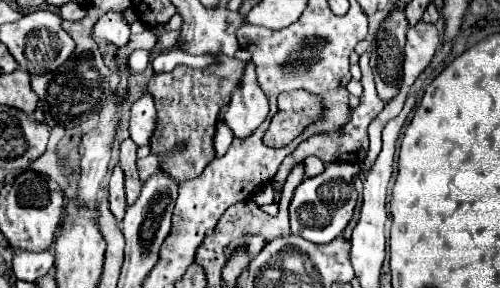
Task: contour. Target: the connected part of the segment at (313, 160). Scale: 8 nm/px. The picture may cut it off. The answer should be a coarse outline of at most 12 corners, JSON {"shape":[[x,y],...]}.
{"shape":[[317,157],[305,159],[307,177],[325,171],[325,163]]}

